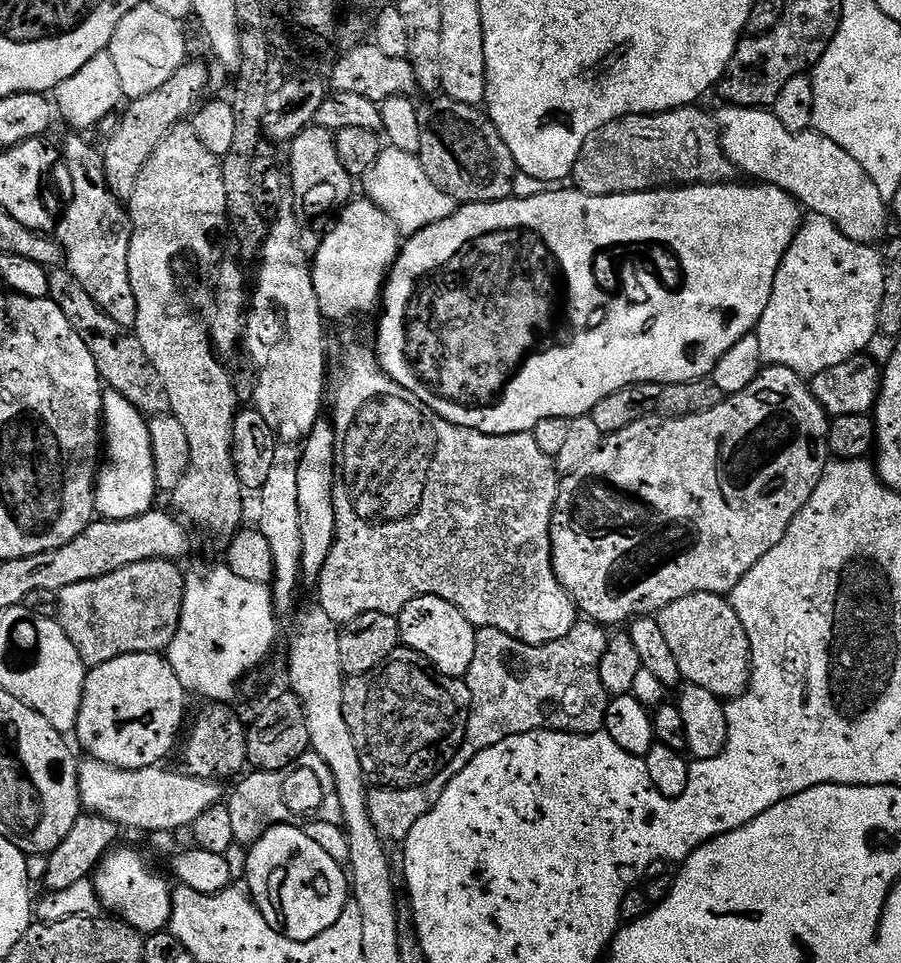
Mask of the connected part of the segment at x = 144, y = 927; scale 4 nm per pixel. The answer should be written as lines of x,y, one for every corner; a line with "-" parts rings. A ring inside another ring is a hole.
113,847
94,873
101,909
105,913
115,914
141,934
165,931
172,922
173,885
168,885
162,877
152,873
147,858
138,849
120,847

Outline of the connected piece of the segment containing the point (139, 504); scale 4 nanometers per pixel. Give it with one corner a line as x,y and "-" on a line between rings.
111,390
104,394
102,440
106,447
96,477
96,512
106,520
125,520
153,511
158,489
148,420
125,396

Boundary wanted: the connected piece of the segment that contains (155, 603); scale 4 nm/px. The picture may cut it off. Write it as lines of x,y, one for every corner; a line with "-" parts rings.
143,560
137,564
126,566
122,570
114,570
114,574
106,574
102,578
94,578
86,582
78,582
74,586
66,586
58,593
58,625
64,631
62,634
64,640
74,642
74,646
78,650
78,654
82,658
82,662
89,669
102,666
102,662
110,662
111,660
124,660
128,656
148,656
151,652
167,653
170,642
174,642
174,634
178,634
178,622
182,618
182,602
184,601
184,586
186,576
180,573
181,565
171,560

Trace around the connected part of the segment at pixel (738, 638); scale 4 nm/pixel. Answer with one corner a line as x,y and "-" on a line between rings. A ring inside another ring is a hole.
696,592
680,598
657,613
656,619
665,639
674,653
682,680
700,686
721,700
736,699
747,691
751,680
751,654
746,630
735,614
732,603
723,595
715,592

